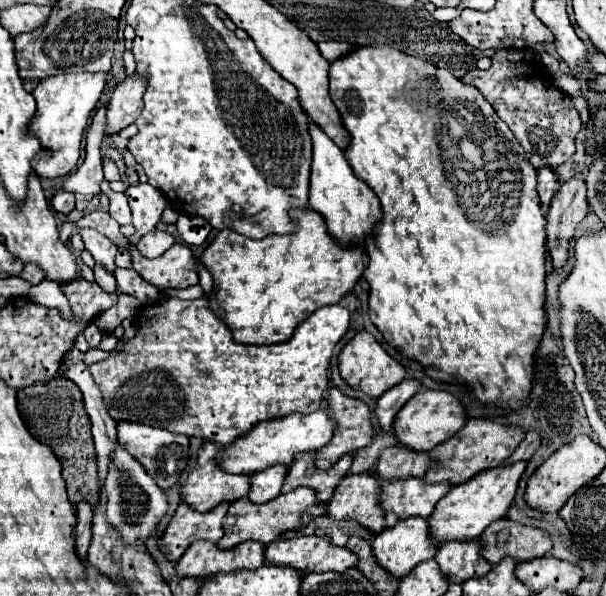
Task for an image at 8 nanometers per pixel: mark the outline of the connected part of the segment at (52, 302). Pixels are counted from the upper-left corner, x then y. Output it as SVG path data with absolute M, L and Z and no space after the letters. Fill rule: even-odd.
M42 280L38 286L32 286L32 300L36 300L38 304L44 304L48 308L60 308L64 318L72 318L68 300L64 298L58 282Z

